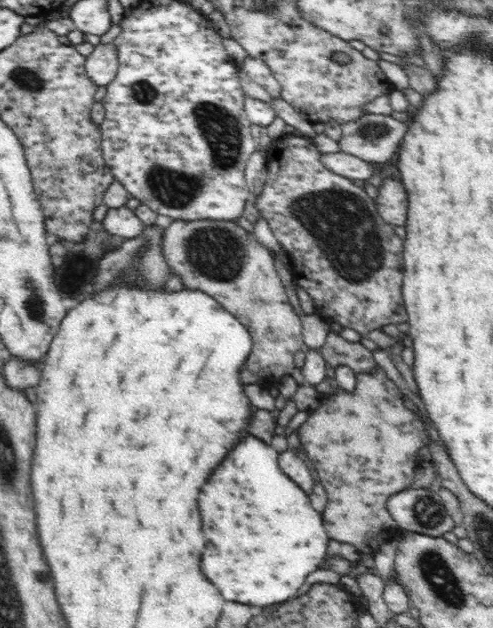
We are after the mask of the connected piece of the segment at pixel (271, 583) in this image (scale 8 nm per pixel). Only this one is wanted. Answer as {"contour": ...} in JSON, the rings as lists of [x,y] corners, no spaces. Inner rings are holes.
{"contour":[[[249,431],[242,434],[237,446],[225,456],[225,462],[215,468],[213,476],[205,482],[205,488],[201,488],[199,510],[205,536],[213,544],[213,556],[205,556],[207,560],[201,562],[201,568],[221,590],[225,601],[262,609],[284,603],[294,597],[307,576],[324,563],[330,538],[321,513],[312,507],[307,493],[285,475],[278,463],[277,450]],[[235,480],[241,480],[241,486],[233,486]]]}

